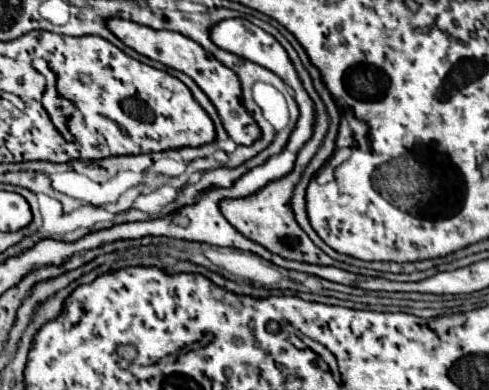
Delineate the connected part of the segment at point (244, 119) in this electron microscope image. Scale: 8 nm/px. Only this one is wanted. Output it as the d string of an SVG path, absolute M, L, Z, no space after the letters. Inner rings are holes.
M108 18L106 28L116 38L120 38L126 46L136 50L138 54L142 54L142 56L146 56L150 60L156 60L156 62L160 62L160 64L164 64L168 68L180 70L186 76L190 76L200 86L200 90L210 98L210 102L214 104L214 108L216 108L216 112L218 112L218 116L220 116L220 120L224 124L226 134L236 144L246 144L248 146L248 144L252 144L256 140L256 136L260 136L260 130L256 128L254 118L246 112L246 108L244 108L244 104L240 100L240 80L238 80L238 76L230 68L220 64L214 56L208 56L208 52L204 52L204 48L200 48L200 44L196 44L194 40L190 40L190 38L178 34L178 32L154 30L154 28L124 20L124 18Z

